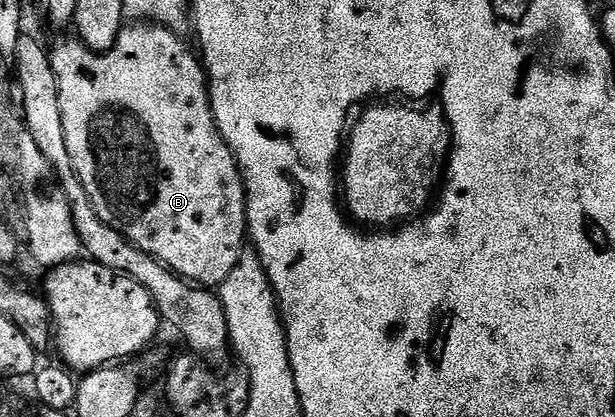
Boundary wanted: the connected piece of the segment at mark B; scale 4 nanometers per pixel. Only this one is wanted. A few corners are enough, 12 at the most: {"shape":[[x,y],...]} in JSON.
{"shape":[[53,46],[100,220],[216,289],[248,194],[193,48]]}

